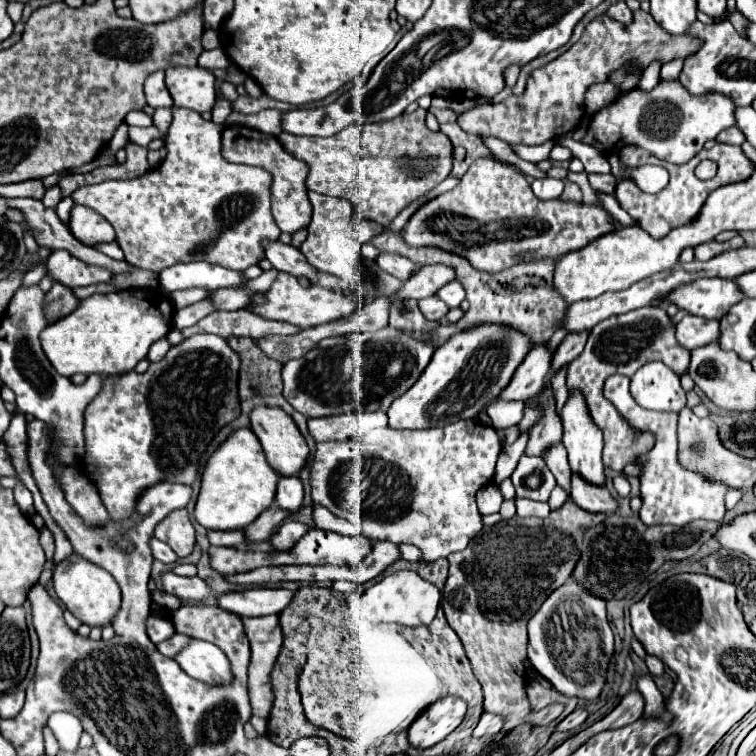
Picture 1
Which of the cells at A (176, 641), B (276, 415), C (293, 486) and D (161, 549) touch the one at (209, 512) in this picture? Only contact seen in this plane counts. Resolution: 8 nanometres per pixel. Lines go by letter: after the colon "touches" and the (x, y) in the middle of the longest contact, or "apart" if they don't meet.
A: apart
B: touches (264, 452)
C: touches (275, 489)
D: apart

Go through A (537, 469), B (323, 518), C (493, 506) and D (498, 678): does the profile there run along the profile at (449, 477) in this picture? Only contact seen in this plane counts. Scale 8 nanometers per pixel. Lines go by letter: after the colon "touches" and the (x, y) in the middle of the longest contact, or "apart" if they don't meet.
A: apart
B: touches (328, 510)
C: touches (475, 499)
D: touches (467, 545)

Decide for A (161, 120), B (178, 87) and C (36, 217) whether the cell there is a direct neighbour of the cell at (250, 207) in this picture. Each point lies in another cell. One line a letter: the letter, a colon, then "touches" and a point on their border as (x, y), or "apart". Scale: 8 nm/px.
A: touches (171, 121)
B: touches (189, 108)
C: touches (129, 263)

